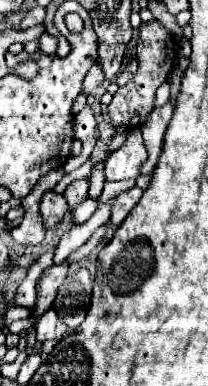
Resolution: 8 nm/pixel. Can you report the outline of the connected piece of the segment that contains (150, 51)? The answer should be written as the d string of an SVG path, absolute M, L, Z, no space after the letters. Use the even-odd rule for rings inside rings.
M151 20L141 24L139 28L139 38L137 38L137 62L139 70L137 74L117 90L113 96L113 102L109 104L109 116L113 126L123 126L123 128L135 128L145 122L149 112L153 110L153 100L155 100L155 90L167 80L171 68L173 68L173 52L175 52L175 40L171 34L161 26L161 22Z

